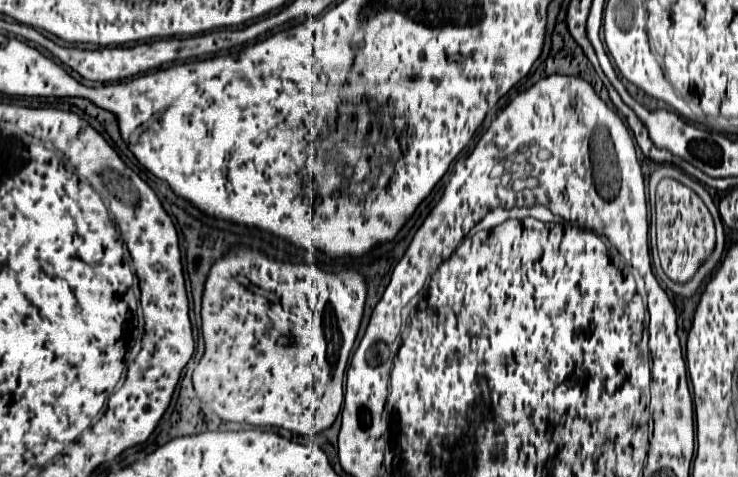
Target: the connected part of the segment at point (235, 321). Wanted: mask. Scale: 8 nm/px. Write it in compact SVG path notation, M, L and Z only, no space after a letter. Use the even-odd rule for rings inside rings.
M245 245L231 247L223 257L219 257L213 263L207 275L207 287L203 289L203 309L201 309L203 327L201 329L203 329L203 339L205 339L205 353L201 361L197 363L193 377L191 377L197 397L203 403L207 403L223 421L247 423L253 427L267 427L267 425L283 427L287 431L309 435L309 437L325 431L339 415L339 409L342 408L344 402L345 367L347 367L347 359L349 359L349 353L353 349L353 343L355 343L355 337L361 325L365 299L367 299L367 283L357 268L344 267L338 273L329 273L318 263L311 265L309 263L289 263L289 261L273 259L253 247L245 247ZM269 291L273 291L279 297L279 301L283 301L283 305L271 305Z

